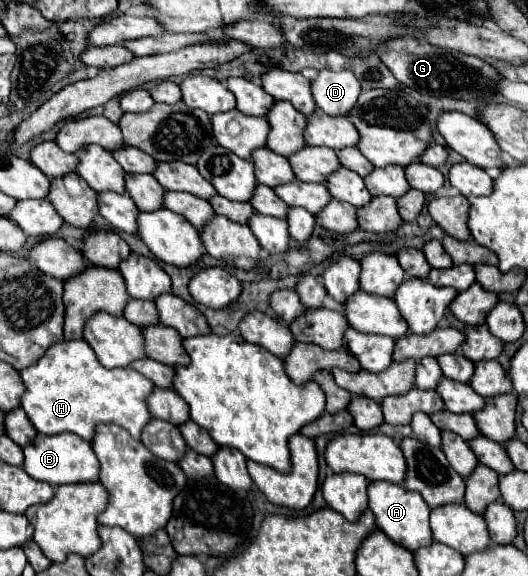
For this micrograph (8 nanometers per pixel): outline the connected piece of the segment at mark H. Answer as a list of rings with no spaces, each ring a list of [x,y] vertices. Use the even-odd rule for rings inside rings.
[[[82,339],[50,345],[38,363],[20,371],[20,379],[24,383],[20,407],[26,411],[36,431],[44,435],[70,431],[90,441],[98,423],[114,423],[124,427],[134,439],[140,439],[144,425],[150,421],[146,397],[154,383],[132,367],[102,367],[94,351]]]

